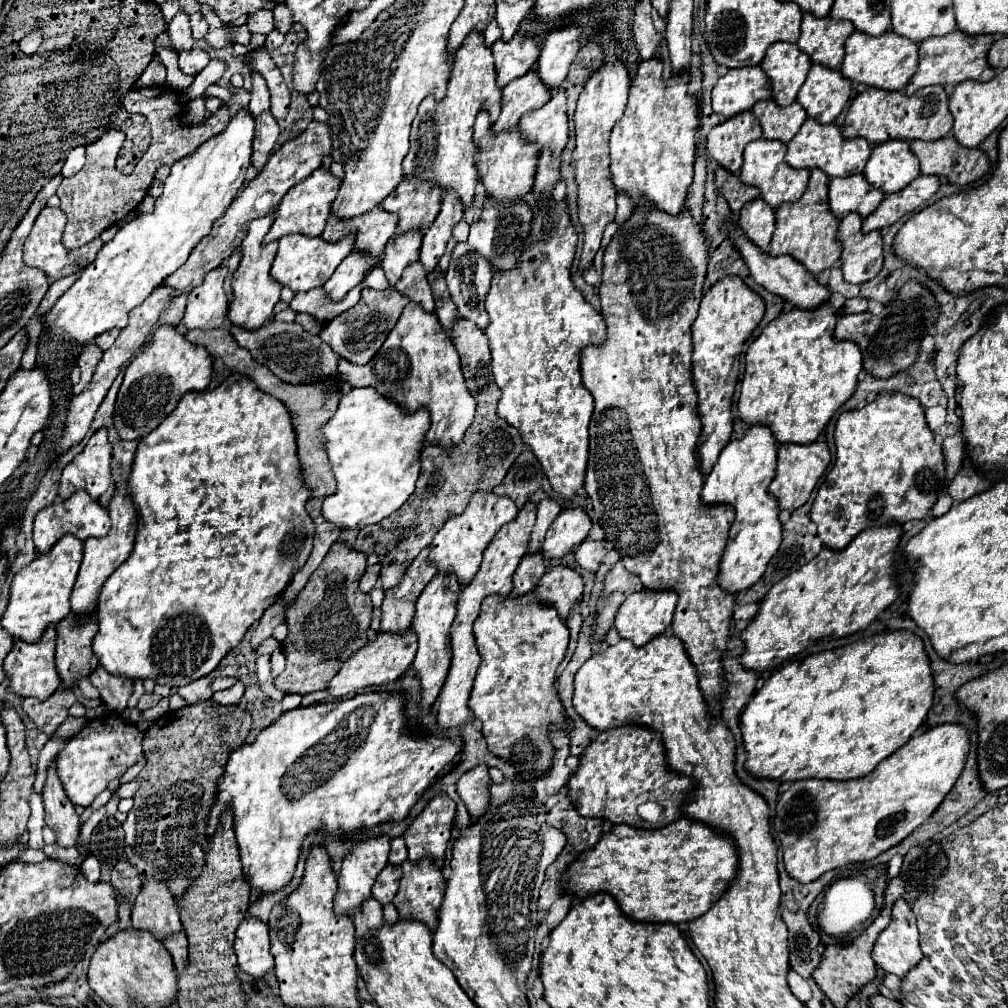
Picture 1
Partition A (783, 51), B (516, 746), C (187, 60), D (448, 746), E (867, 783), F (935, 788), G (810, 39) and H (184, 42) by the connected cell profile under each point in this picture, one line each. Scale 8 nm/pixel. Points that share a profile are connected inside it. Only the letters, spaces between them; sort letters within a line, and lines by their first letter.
A
B
C
D
E F
G
H

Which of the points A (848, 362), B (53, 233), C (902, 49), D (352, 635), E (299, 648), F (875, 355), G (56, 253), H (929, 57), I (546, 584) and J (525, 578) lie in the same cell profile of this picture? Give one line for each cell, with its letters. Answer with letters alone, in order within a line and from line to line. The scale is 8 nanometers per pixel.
A
B G
C
D E
F
H
I
J

